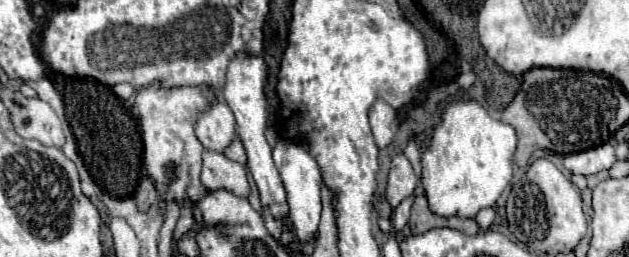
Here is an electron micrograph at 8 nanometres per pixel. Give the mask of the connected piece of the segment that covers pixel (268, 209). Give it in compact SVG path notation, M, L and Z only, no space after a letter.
M238 54L230 66L228 66L228 80L222 90L224 100L228 102L230 110L234 112L236 118L236 132L246 148L248 156L248 166L252 170L252 176L256 180L256 186L260 190L260 202L262 202L262 216L266 222L268 232L278 238L284 228L290 226L288 220L288 206L286 206L286 192L280 180L280 174L274 166L272 160L272 146L266 140L266 128L268 128L268 96L266 96L266 82L268 82L268 68L262 56L248 56L248 54Z

